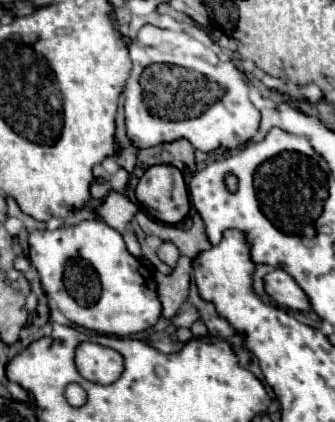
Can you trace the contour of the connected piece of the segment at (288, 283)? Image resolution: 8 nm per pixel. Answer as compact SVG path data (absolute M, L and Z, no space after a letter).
M274 269L264 275L264 291L282 307L294 311L310 311L308 297L284 269Z

